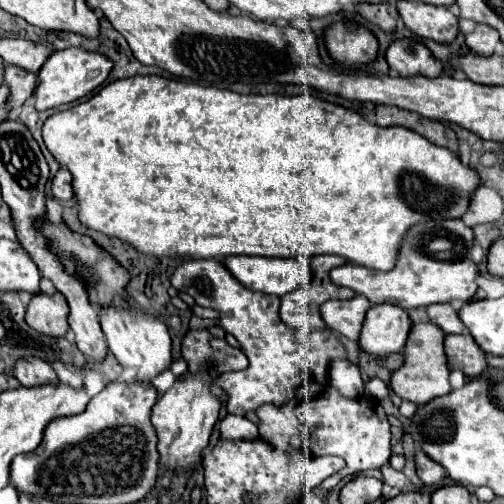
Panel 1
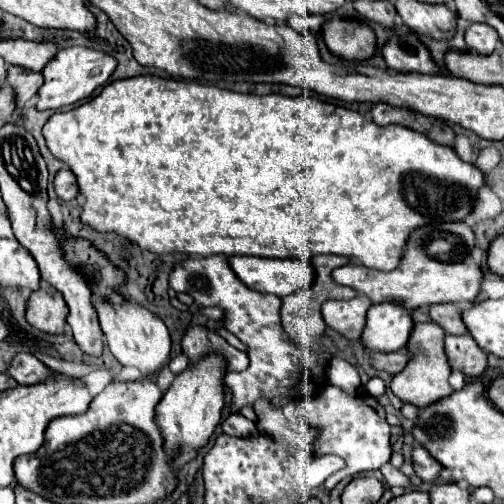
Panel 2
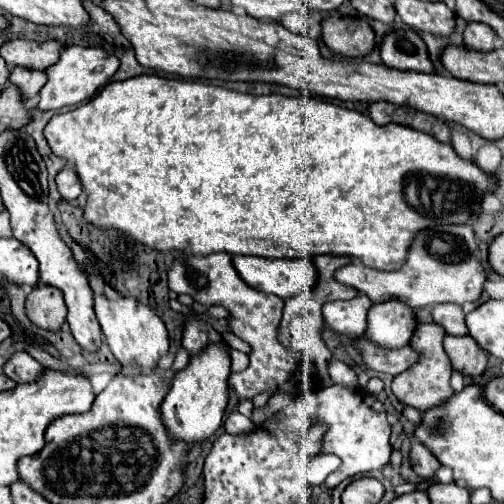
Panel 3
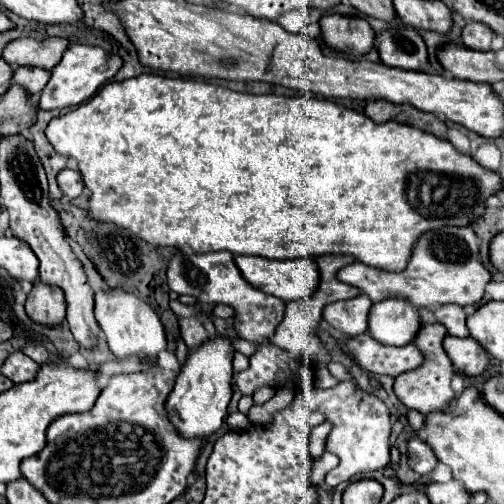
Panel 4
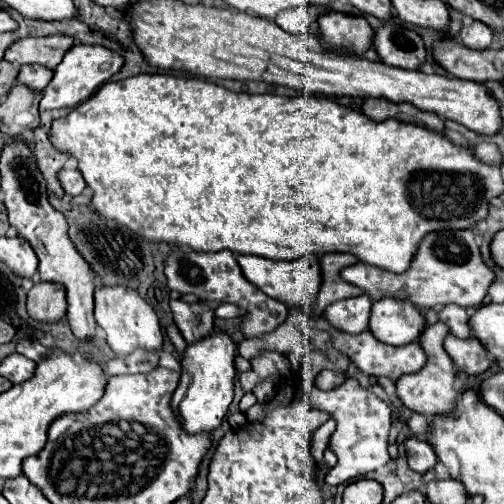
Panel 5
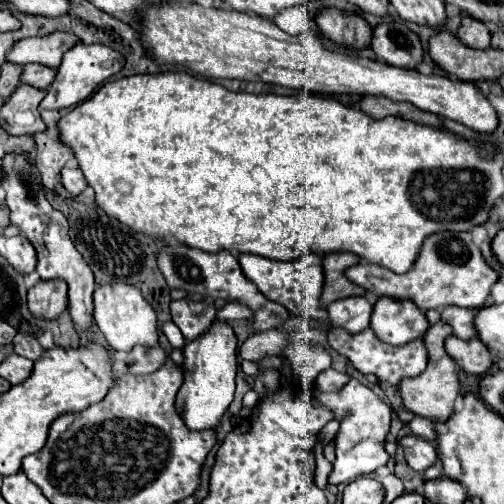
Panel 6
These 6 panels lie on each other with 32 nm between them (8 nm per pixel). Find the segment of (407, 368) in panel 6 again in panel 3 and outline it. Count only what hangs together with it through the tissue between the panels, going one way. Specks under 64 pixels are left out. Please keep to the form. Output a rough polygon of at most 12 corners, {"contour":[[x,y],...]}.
{"contour":[[358,338],[368,368],[392,376],[410,368],[418,354],[410,346],[398,350]]}

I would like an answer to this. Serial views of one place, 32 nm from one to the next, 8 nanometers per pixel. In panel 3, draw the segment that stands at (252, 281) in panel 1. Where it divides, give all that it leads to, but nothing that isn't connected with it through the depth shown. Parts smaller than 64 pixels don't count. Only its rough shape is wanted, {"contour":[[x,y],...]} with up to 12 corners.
{"contour":[[232,256],[254,290],[290,298],[316,282],[310,260]]}

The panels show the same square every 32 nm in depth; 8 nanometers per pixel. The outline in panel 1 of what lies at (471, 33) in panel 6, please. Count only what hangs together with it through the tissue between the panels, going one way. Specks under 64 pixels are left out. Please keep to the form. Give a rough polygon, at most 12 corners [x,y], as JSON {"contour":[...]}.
{"contour":[[476,24],[466,46],[478,56],[492,56],[498,32]]}

